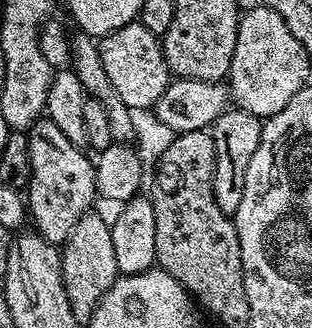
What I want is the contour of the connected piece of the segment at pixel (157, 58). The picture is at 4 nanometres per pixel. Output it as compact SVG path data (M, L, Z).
M134 21L123 25L123 29L115 29L110 35L104 36L99 46L103 69L111 80L111 85L115 85L115 93L123 97L125 104L137 113L144 107L156 108L159 97L163 97L171 82L171 72L161 51L161 39L141 22Z

